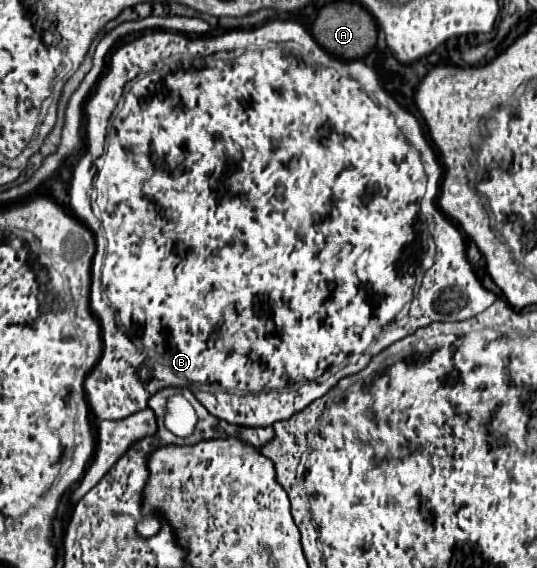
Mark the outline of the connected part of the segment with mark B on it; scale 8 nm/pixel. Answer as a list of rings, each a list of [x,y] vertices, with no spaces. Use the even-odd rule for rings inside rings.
[[[274,19],[258,28],[230,30],[216,37],[198,36],[197,38],[190,38],[190,36],[186,36],[186,34],[178,34],[178,46],[176,46],[176,34],[174,34],[174,32],[168,32],[168,30],[152,30],[152,32],[146,32],[146,34],[142,34],[140,38],[136,38],[136,40],[132,40],[132,42],[128,42],[128,44],[122,44],[122,46],[112,54],[110,66],[108,66],[106,72],[100,76],[94,94],[88,99],[86,106],[84,106],[84,114],[87,119],[86,147],[73,168],[68,193],[70,206],[74,215],[78,216],[78,219],[82,220],[84,224],[88,224],[88,228],[92,230],[93,234],[96,234],[96,253],[92,263],[90,309],[96,314],[94,316],[100,320],[100,330],[102,330],[102,358],[100,358],[100,362],[94,366],[94,370],[86,376],[84,390],[86,390],[88,404],[90,404],[90,408],[92,408],[92,412],[94,412],[94,416],[96,416],[98,420],[122,420],[122,418],[128,418],[128,416],[132,416],[132,414],[136,414],[136,412],[148,408],[148,400],[150,400],[156,392],[160,392],[162,388],[168,388],[168,386],[176,386],[176,388],[190,388],[192,394],[198,398],[198,402],[204,404],[206,410],[208,410],[212,416],[220,418],[220,420],[226,420],[226,422],[236,424],[236,426],[256,426],[256,428],[272,426],[272,424],[278,422],[278,420],[288,420],[288,418],[292,418],[296,412],[302,412],[308,404],[312,404],[314,400],[322,398],[324,394],[328,394],[328,392],[338,384],[340,378],[360,372],[360,370],[372,360],[374,354],[378,354],[378,352],[384,350],[384,348],[388,348],[388,346],[396,342],[396,340],[400,340],[400,338],[404,338],[404,336],[408,336],[408,334],[416,332],[418,328],[424,328],[424,326],[428,326],[428,324],[432,324],[432,322],[470,320],[470,318],[474,318],[476,314],[480,314],[482,310],[486,310],[488,306],[492,306],[492,304],[496,302],[496,298],[498,298],[494,292],[486,290],[486,288],[482,286],[482,282],[476,278],[474,268],[472,268],[472,264],[470,264],[470,260],[468,260],[468,256],[466,256],[464,236],[460,234],[458,226],[456,226],[454,222],[450,222],[450,220],[440,212],[440,208],[438,208],[438,202],[436,202],[436,200],[438,200],[440,178],[442,178],[442,174],[444,174],[444,168],[442,168],[442,164],[440,164],[440,160],[438,160],[438,156],[436,156],[436,152],[434,152],[434,148],[432,148],[432,144],[430,144],[430,140],[428,140],[428,136],[426,136],[426,132],[422,130],[422,124],[418,122],[418,118],[414,118],[408,110],[404,110],[404,108],[382,88],[378,74],[376,74],[368,64],[364,64],[364,60],[342,62],[342,60],[332,58],[332,54],[320,50],[320,45],[314,40],[312,34],[297,21]],[[354,78],[360,80],[360,82],[364,82],[364,88],[362,88],[362,84],[356,82]],[[420,200],[422,200],[422,212],[424,212],[424,214],[430,214],[430,216],[434,218],[434,224],[436,224],[436,230],[434,230],[436,260],[434,260],[434,266],[432,266],[430,270],[426,270],[426,274],[424,274],[424,268],[422,268],[422,254],[424,254],[424,248],[422,248],[420,236],[416,236],[416,228],[420,226]],[[422,274],[424,274],[424,284],[422,284],[420,292],[416,294],[416,298],[412,298],[412,296],[414,296],[416,280],[418,280]],[[408,302],[410,302],[410,312],[408,312],[408,316],[396,320],[398,312],[400,312]],[[370,346],[372,346],[372,354],[366,354],[366,348],[370,348]]]

